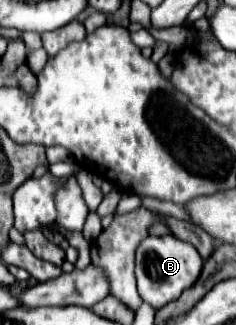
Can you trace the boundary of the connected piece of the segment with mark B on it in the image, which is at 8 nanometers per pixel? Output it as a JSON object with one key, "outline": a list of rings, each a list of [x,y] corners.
{"outline":[[[174,235],[166,237],[146,237],[138,251],[136,251],[136,281],[138,281],[138,293],[142,301],[152,305],[154,309],[162,309],[166,303],[176,301],[180,293],[196,283],[202,271],[202,257],[198,251],[186,243],[180,241]]]}

